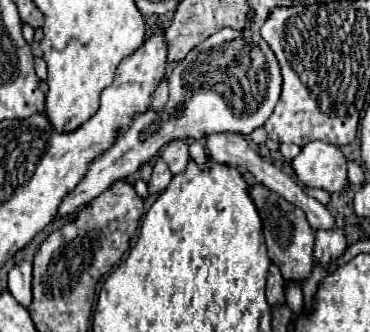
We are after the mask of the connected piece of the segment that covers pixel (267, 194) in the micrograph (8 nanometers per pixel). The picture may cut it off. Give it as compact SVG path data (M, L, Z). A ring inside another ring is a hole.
M262 184L250 186L250 198L254 200L258 214L262 218L264 238L266 238L266 246L268 246L268 258L280 268L280 272L286 280L292 280L292 278L306 280L314 266L314 256L312 256L314 230L306 222L306 214L302 214L302 210L298 210L298 206L290 206L290 202L286 202L282 196L274 194L272 190L266 190L266 186L262 186Z

